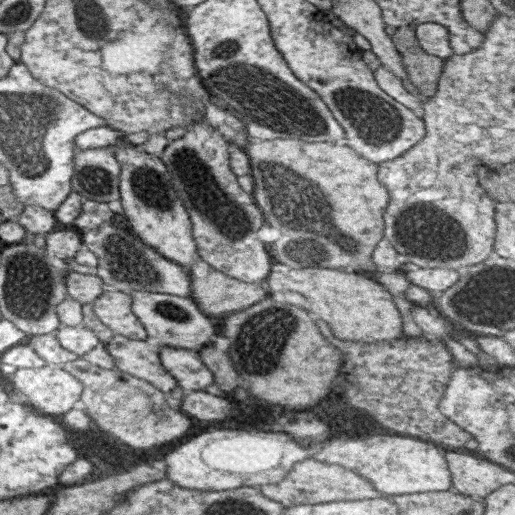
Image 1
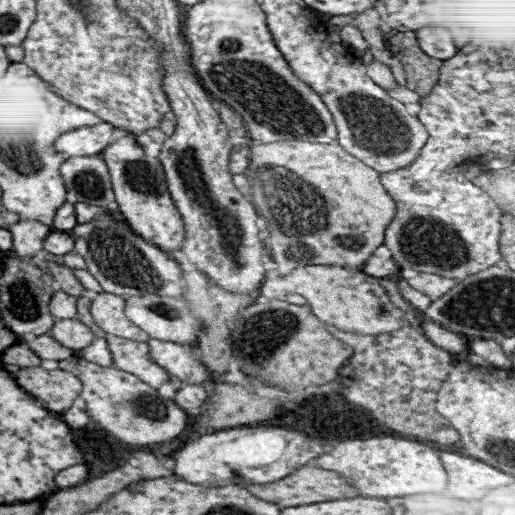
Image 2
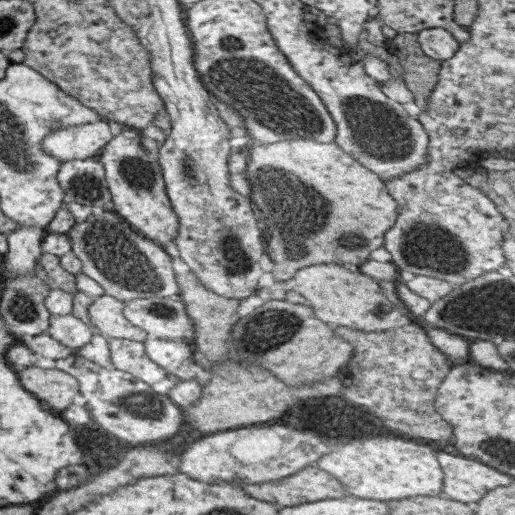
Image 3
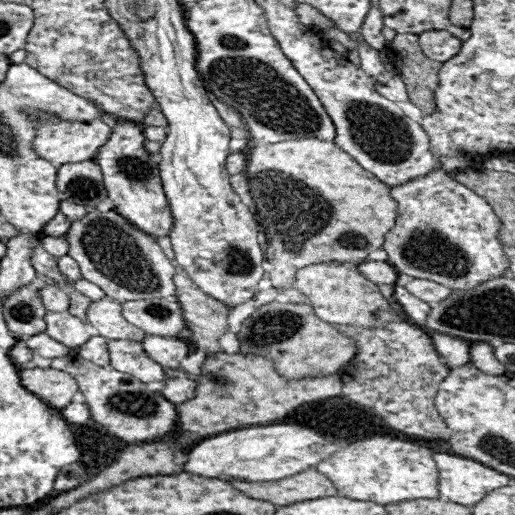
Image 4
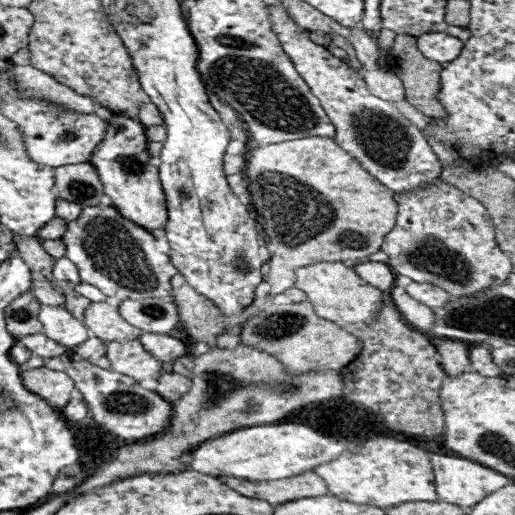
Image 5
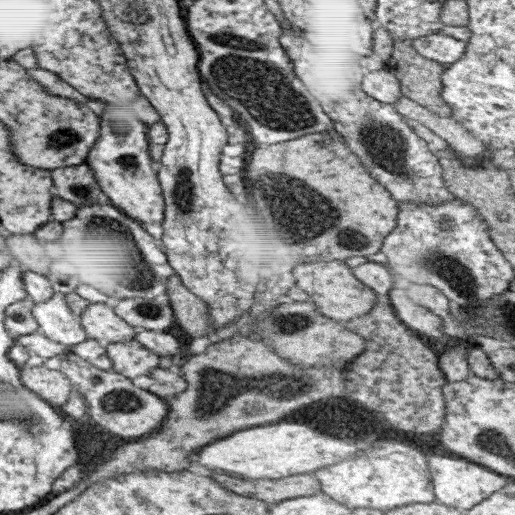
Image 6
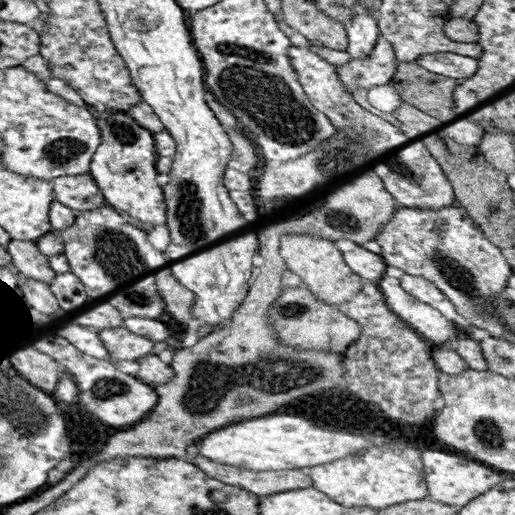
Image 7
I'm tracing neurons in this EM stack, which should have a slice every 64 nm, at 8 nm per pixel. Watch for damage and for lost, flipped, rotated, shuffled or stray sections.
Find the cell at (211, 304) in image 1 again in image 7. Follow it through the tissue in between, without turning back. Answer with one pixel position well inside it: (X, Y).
(178, 301)

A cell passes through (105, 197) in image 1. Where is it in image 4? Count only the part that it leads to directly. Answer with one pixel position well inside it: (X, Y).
(82, 184)

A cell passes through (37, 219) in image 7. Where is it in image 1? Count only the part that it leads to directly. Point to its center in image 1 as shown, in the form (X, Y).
(29, 128)

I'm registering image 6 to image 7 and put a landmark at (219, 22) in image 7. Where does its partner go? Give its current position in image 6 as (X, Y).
(214, 13)

